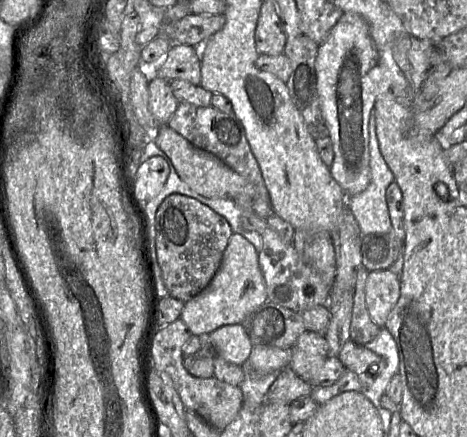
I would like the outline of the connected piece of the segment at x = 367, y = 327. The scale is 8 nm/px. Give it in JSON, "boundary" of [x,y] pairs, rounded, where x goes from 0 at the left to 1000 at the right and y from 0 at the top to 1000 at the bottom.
{"boundary":[[[771,611],[762,622],[749,739],[749,776],[777,792],[797,780],[814,755],[814,748],[799,735],[786,707],[782,675],[786,627],[788,618],[777,611]]]}

